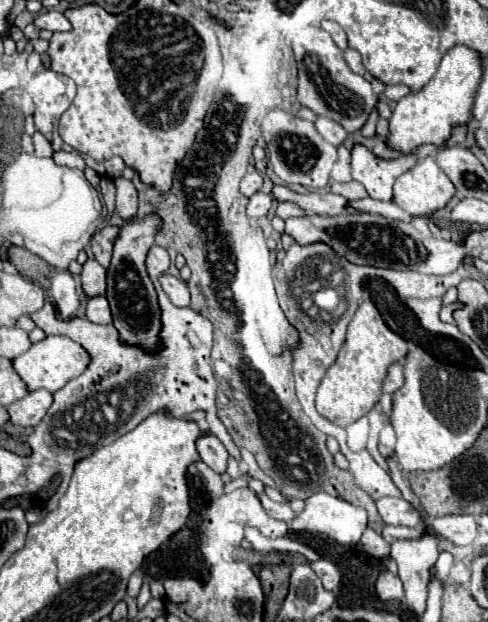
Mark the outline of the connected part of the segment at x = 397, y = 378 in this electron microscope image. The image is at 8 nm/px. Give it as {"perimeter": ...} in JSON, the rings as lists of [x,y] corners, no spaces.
{"perimeter":[[[393,363],[389,367],[387,379],[383,381],[383,391],[389,393],[389,395],[393,395],[397,389],[403,387],[403,383],[405,383],[405,379],[403,379],[403,367],[401,367],[401,363]]]}

